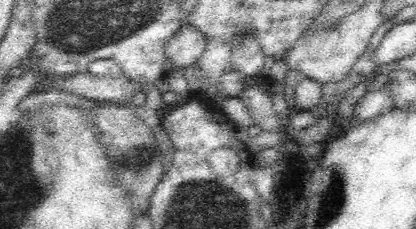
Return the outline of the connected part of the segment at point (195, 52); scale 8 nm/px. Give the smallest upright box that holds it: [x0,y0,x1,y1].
[164,23,206,71]

